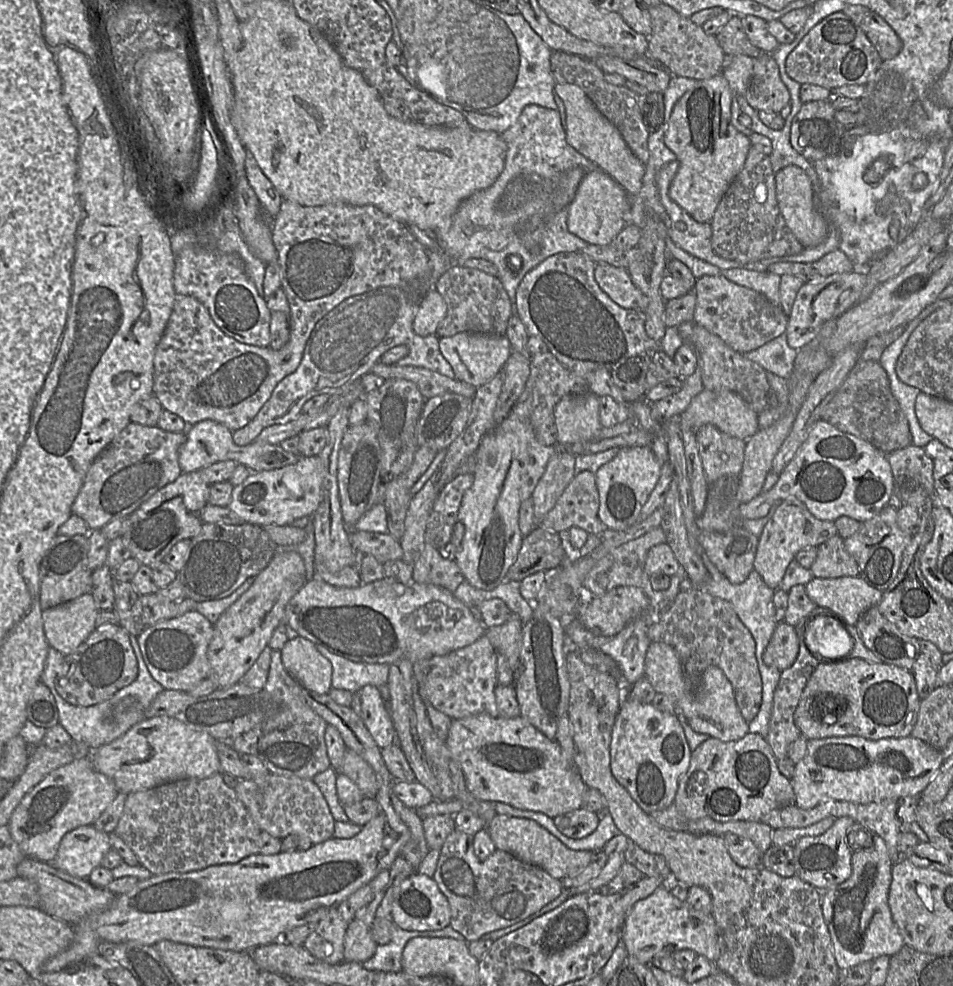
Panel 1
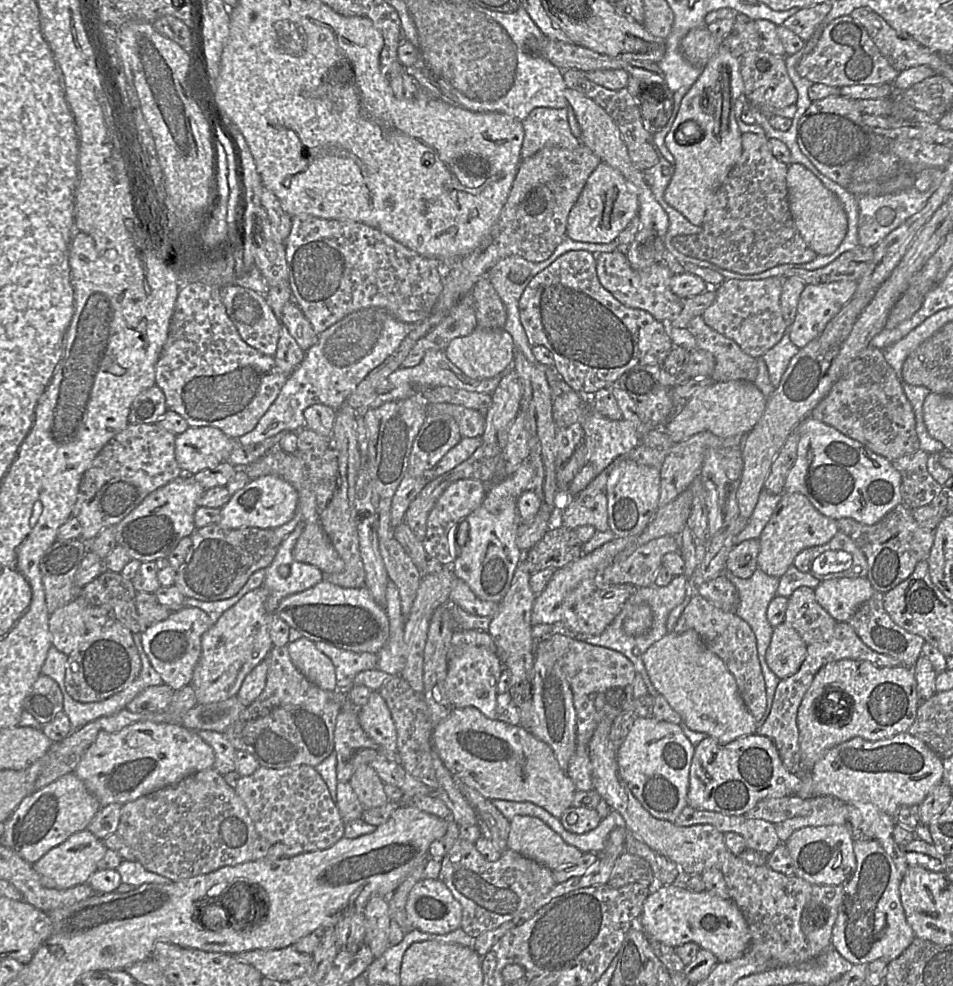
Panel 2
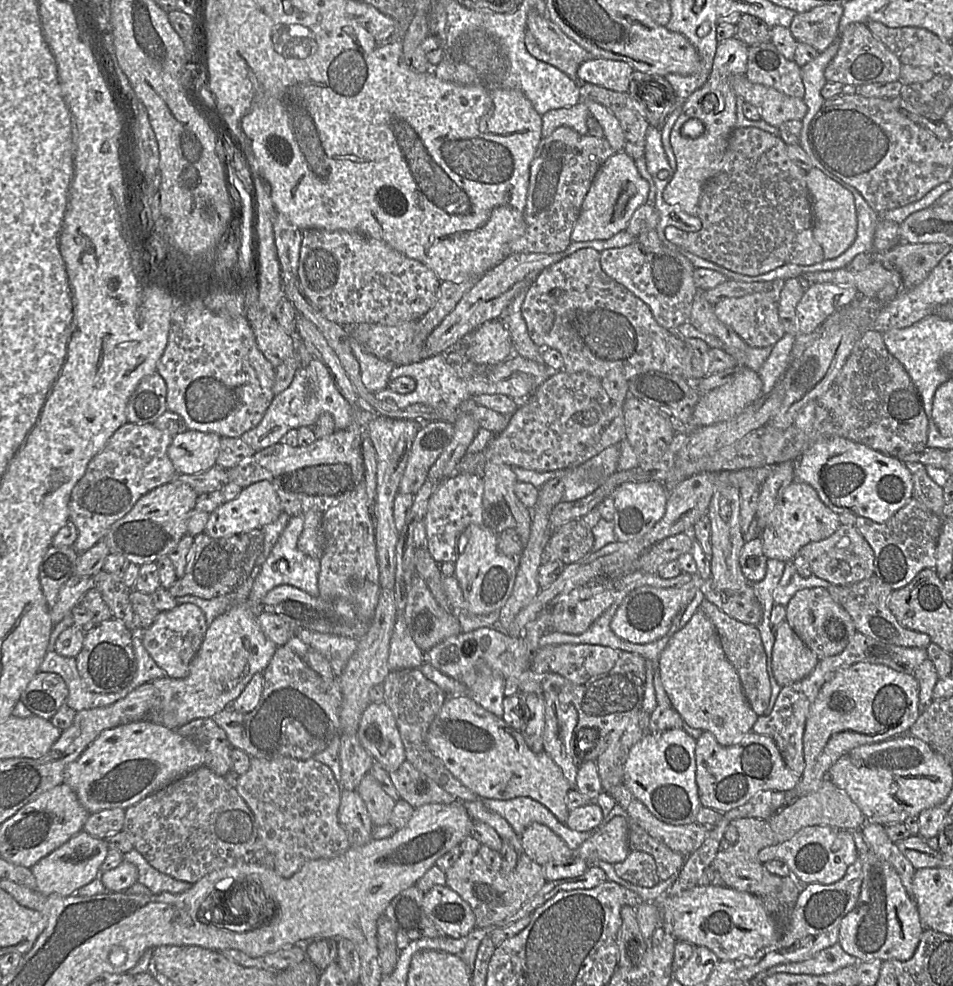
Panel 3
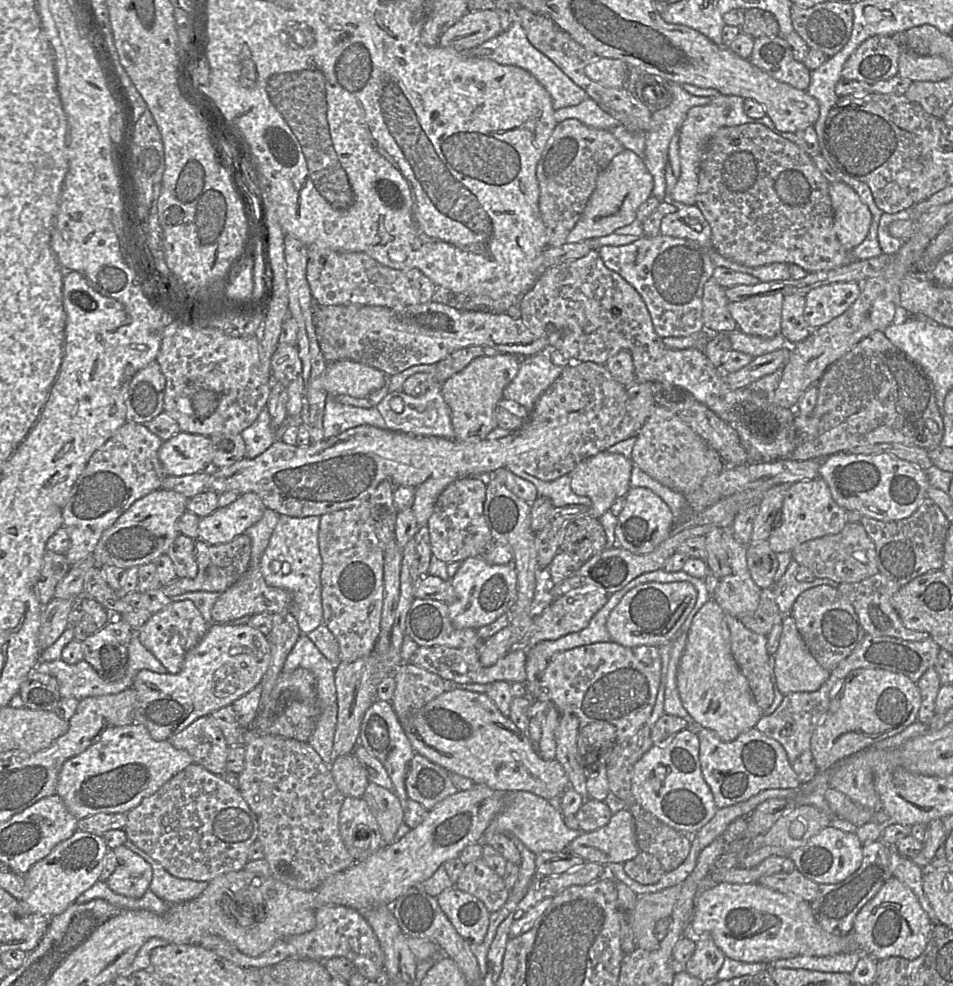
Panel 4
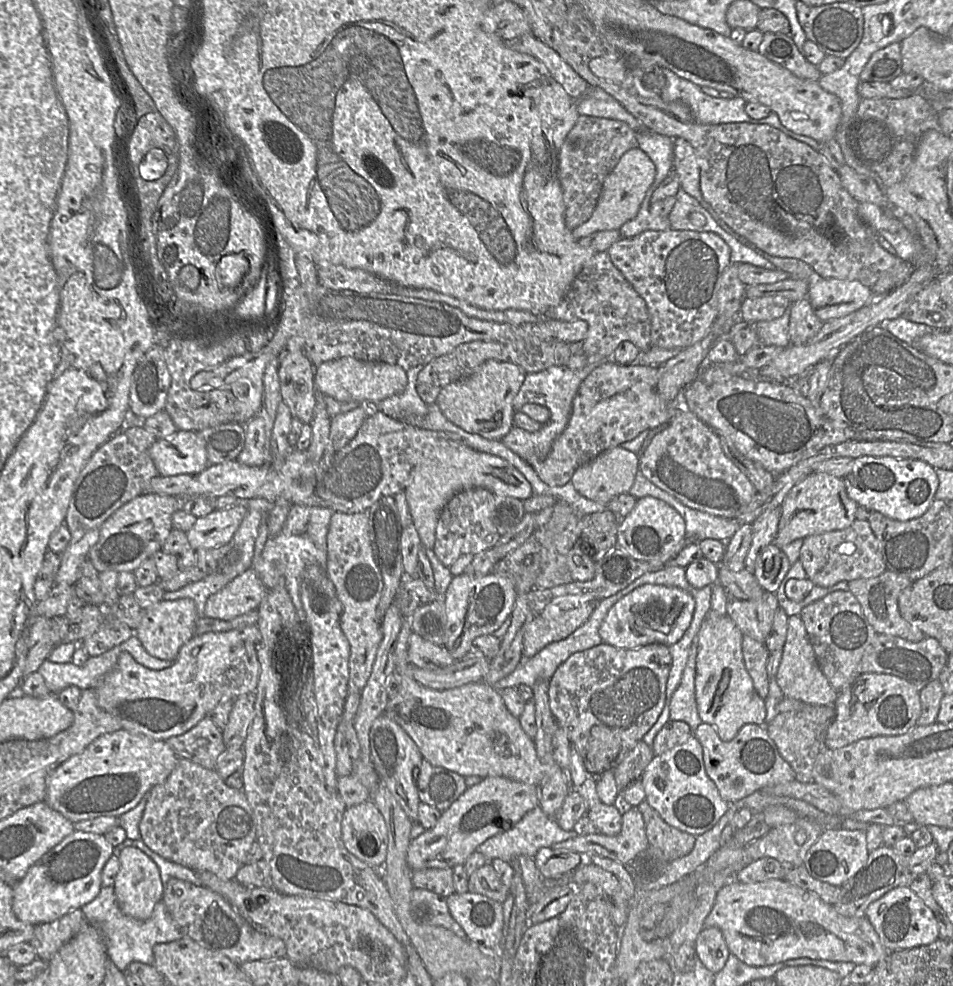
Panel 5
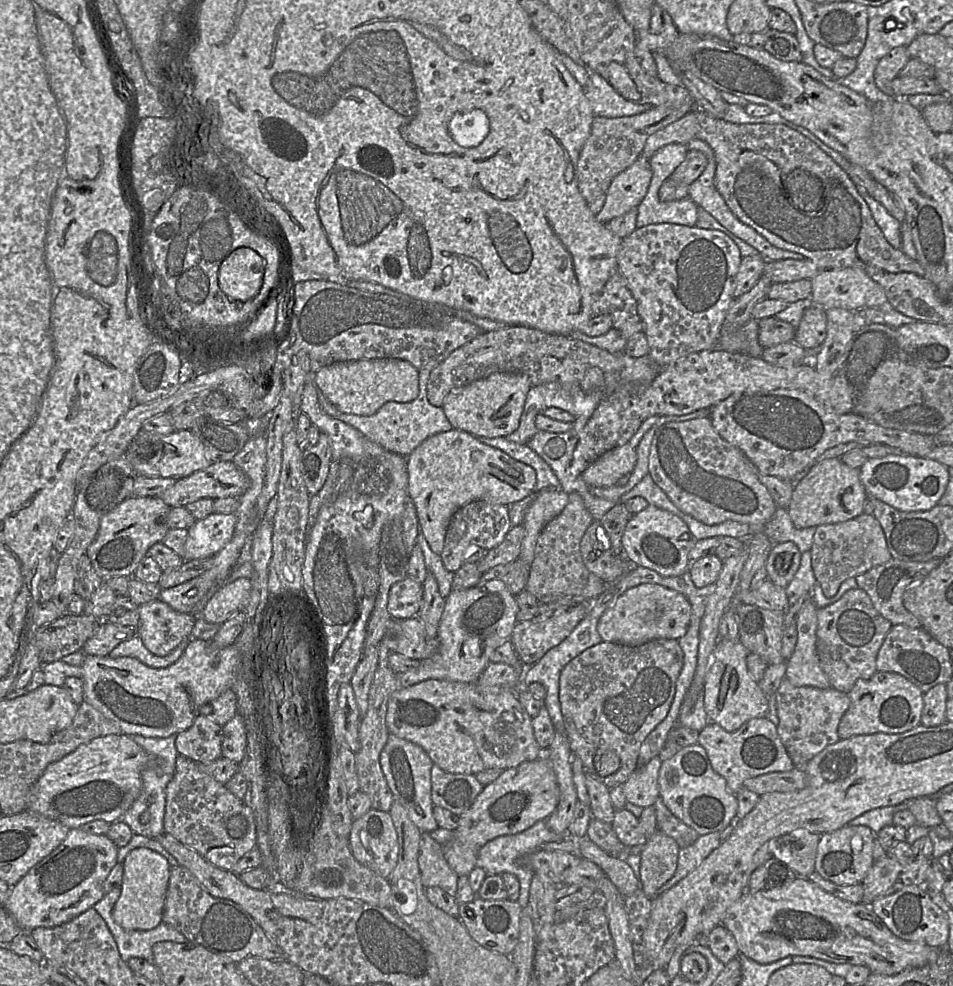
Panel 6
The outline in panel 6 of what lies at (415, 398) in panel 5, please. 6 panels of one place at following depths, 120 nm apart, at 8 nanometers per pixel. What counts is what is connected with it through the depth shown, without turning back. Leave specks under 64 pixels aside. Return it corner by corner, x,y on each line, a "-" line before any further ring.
419,369
419,394
416,399
407,403
387,402
375,414
360,416
342,413
336,418
360,431
369,440
381,445
386,450
409,456
427,438
454,429
440,407
429,403
427,398
427,383
430,370

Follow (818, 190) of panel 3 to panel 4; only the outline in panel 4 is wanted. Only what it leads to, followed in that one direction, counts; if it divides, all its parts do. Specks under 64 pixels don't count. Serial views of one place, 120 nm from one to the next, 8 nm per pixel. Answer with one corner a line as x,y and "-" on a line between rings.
830,183
829,195
835,233
842,246
851,251
866,238
872,222
871,213
857,193
843,183

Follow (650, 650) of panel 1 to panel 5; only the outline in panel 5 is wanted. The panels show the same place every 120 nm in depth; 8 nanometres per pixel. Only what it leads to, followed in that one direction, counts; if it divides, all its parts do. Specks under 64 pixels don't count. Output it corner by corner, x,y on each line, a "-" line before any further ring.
710,610
704,618
696,638
695,698
698,713
703,723
716,728
720,739
724,742
731,741
746,724
766,724
765,701
756,692
753,681
745,668
742,637
742,632
728,615
718,615

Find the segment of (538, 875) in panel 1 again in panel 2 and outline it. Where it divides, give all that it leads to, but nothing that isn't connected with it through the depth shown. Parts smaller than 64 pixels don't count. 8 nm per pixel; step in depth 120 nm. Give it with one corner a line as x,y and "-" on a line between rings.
457,839
441,861
442,881
462,906
460,928
472,938
513,920
556,884
552,870
513,850
505,850
496,861
486,860
475,844

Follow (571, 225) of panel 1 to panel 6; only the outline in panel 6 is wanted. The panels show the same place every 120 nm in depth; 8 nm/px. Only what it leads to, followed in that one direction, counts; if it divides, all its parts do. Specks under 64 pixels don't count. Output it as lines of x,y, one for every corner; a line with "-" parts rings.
640,156
630,167
612,180
604,206
596,214
596,219
606,224
613,218
638,207
647,193
651,178
650,162

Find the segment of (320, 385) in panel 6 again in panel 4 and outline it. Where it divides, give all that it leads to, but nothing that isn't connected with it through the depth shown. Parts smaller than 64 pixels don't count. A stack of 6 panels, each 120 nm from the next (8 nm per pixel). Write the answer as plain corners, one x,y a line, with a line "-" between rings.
338,360
327,364
324,388
331,396
364,398
382,388
389,377
391,376
369,365
352,360

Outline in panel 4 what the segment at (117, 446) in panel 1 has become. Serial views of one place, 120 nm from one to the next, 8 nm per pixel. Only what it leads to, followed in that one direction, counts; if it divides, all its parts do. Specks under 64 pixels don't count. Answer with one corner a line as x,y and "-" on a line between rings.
125,422
89,459
84,471
76,480
70,498
63,509
63,526
70,537
70,547
65,553
73,566
92,556
103,534
131,505
149,493
160,489
167,472
162,465
158,450
163,440
152,433
146,424

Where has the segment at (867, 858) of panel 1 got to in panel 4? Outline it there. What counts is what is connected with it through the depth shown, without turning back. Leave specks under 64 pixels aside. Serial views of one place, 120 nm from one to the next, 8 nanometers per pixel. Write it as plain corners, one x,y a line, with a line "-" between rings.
891,877
870,899
854,919
854,933
860,952
876,960
898,956
913,960
925,949
933,924
913,891
903,882

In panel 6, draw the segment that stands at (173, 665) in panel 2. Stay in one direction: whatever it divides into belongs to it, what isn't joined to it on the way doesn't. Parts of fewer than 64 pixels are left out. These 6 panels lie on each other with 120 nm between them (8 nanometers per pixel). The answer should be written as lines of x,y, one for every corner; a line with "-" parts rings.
160,599
139,606
137,635
154,655
170,654
184,640
191,639
196,619
181,613

